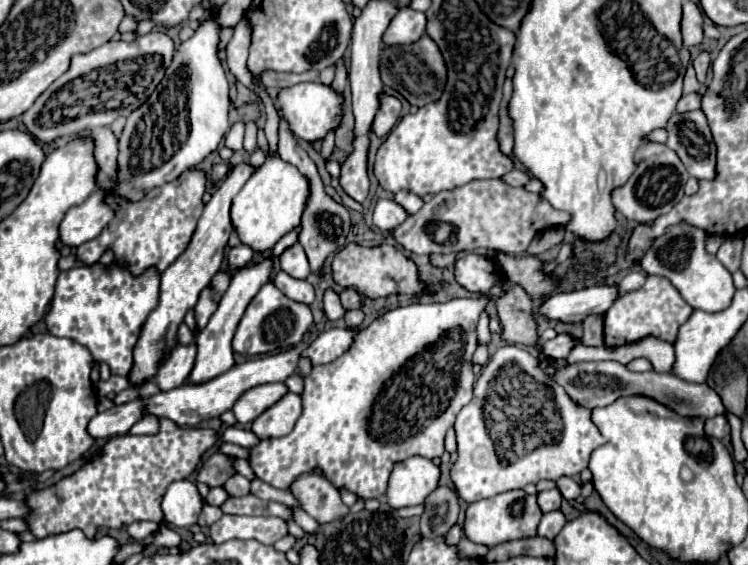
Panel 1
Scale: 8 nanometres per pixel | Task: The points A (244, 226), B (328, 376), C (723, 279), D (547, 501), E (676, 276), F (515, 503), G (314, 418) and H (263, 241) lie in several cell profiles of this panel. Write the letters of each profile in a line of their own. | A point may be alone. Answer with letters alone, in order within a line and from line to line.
A H
B G
C E
D
F

